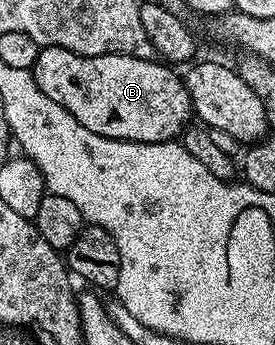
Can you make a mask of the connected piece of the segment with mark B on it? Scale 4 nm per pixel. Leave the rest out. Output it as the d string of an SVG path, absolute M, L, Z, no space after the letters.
M47 45L31 72L39 91L75 115L87 131L116 141L159 143L180 138L193 113L184 80L169 69L157 59L148 61L122 53L84 57L58 45Z

